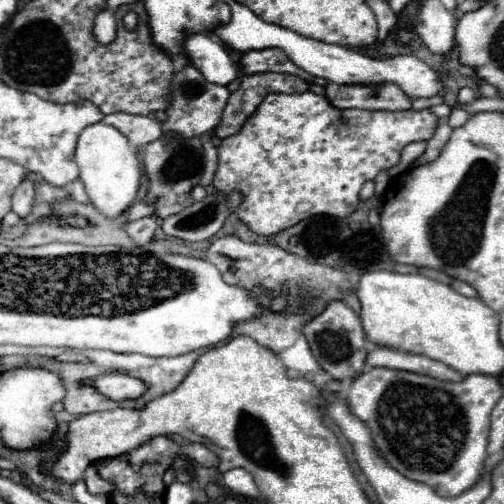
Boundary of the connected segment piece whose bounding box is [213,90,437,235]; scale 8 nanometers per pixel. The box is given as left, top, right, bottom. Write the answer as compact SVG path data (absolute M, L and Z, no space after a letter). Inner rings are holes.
M305 91L305 93L293 93L293 95L285 95L285 93L271 93L263 99L263 103L257 107L255 115L243 125L243 129L237 133L237 135L231 135L231 137L225 137L219 145L219 169L215 173L215 179L213 179L213 185L217 191L233 191L233 189L239 189L245 199L241 203L241 207L235 211L235 215L255 233L263 233L263 235L275 235L307 217L313 217L313 215L331 215L331 217L347 217L351 215L357 205L359 205L359 191L363 187L365 181L369 179L375 179L375 175L381 171L381 169L389 169L393 165L397 165L399 161L399 155L401 155L401 149L407 145L407 143L413 143L413 141L421 141L421 139L431 139L431 135L435 133L435 127L437 127L437 117L429 111L429 109L423 109L423 111L361 111L361 109L337 109L333 107L323 95L315 95L313 91Z

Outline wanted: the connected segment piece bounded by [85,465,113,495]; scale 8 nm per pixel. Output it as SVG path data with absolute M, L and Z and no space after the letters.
M89 465L87 471L85 471L85 483L87 483L87 491L91 491L93 495L105 495L105 493L111 493L111 489L113 489L111 483L103 481L97 475L97 471L95 471L93 465Z

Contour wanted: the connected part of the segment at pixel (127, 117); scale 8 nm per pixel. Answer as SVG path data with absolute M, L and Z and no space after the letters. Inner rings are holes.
M111 113L103 117L103 123L117 127L135 147L143 147L163 135L161 123L145 117L145 115L131 115L131 113Z

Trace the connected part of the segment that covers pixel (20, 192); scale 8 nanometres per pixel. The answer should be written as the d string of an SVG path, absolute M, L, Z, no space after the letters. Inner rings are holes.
M25 179L17 187L17 191L13 195L13 211L21 219L25 219L31 213L31 209L33 209L33 201L35 201L35 181L33 179Z

